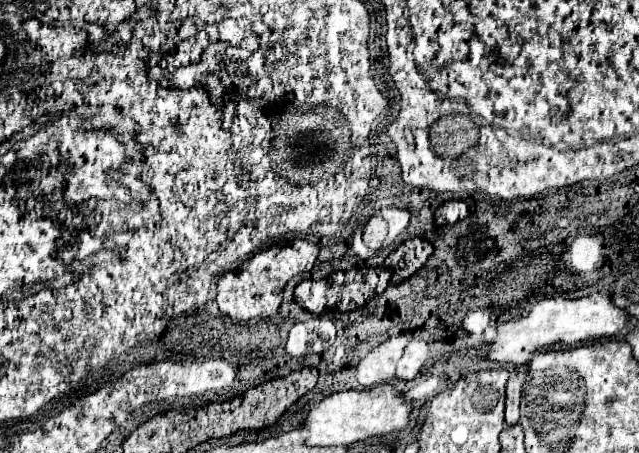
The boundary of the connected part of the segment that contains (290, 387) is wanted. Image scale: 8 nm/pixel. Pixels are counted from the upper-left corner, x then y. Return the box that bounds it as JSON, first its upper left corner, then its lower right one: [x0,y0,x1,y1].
[254,367,318,429]

